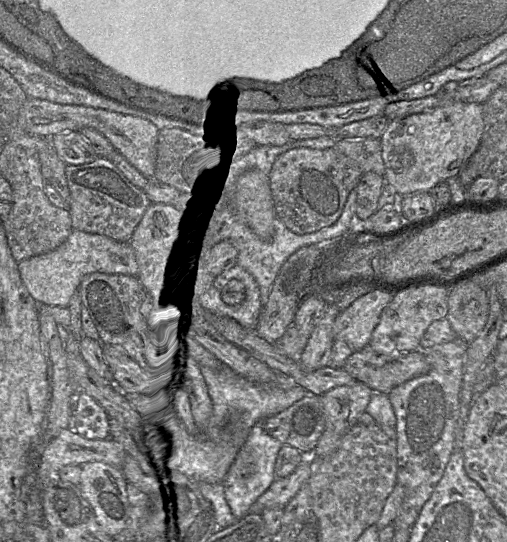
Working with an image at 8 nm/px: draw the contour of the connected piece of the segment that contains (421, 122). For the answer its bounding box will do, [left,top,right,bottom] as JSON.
[380,102,485,197]

